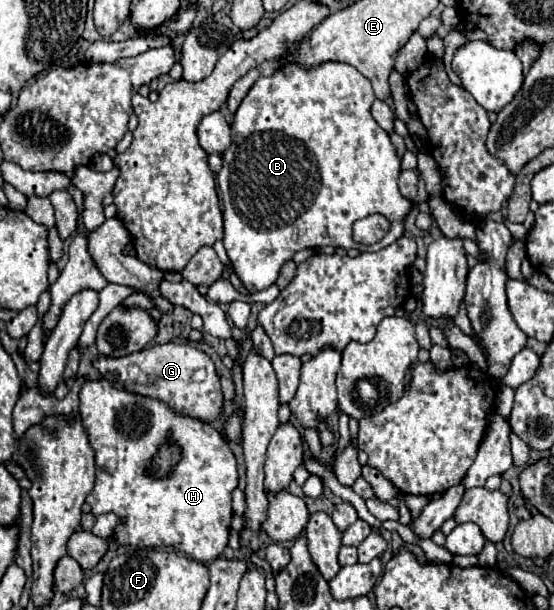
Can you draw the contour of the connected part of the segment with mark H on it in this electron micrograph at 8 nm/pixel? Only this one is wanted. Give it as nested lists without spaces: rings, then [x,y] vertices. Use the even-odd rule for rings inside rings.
[[[99,378],[99,380],[89,380],[81,394],[79,394],[79,412],[81,412],[81,422],[83,422],[83,428],[87,432],[87,438],[89,438],[89,444],[95,452],[95,464],[97,468],[105,466],[107,470],[97,470],[97,476],[95,476],[95,488],[89,492],[87,496],[87,504],[91,506],[91,512],[95,516],[101,516],[101,514],[107,514],[107,512],[115,512],[121,520],[125,520],[125,524],[117,524],[115,528],[115,540],[121,544],[121,546],[139,546],[139,548],[167,548],[167,546],[173,546],[177,552],[189,556],[189,558],[195,558],[199,562],[211,562],[215,558],[219,558],[227,546],[227,540],[229,540],[229,524],[231,524],[231,516],[233,516],[233,510],[231,510],[231,492],[237,488],[237,460],[231,452],[231,448],[227,446],[227,442],[223,440],[223,436],[207,422],[201,422],[201,420],[195,420],[195,418],[189,418],[189,416],[179,416],[175,414],[173,410],[169,410],[163,402],[155,400],[155,398],[145,398],[145,396],[139,396],[139,394],[131,394],[123,388],[113,388],[111,386],[111,380],[107,378]],[[167,436],[173,438],[173,442],[177,446],[181,446],[181,452],[183,452],[183,458],[179,460],[179,464],[173,468],[171,476],[169,478],[153,478],[149,474],[149,464],[153,460],[153,456],[157,454],[159,446],[167,440]]]

